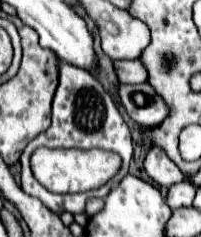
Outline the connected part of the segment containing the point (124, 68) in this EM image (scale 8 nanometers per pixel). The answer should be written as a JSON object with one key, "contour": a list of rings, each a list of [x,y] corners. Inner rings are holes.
{"contour":[[[140,59],[136,61],[116,61],[116,73],[120,83],[146,83],[148,81],[148,71],[146,67],[140,63]]]}

